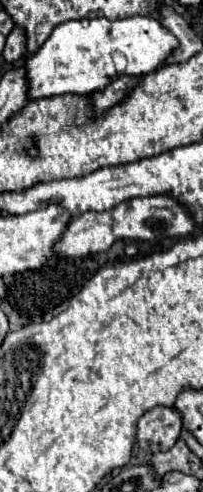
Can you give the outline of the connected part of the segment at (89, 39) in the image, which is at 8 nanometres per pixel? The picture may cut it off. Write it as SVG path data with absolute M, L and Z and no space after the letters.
M153 16L63 22L55 26L47 42L23 64L27 80L27 98L39 100L59 94L91 94L95 90L103 90L115 78L115 69L118 75L149 74L161 68L165 64L165 58L175 48L177 38L169 30L165 30L161 22Z

